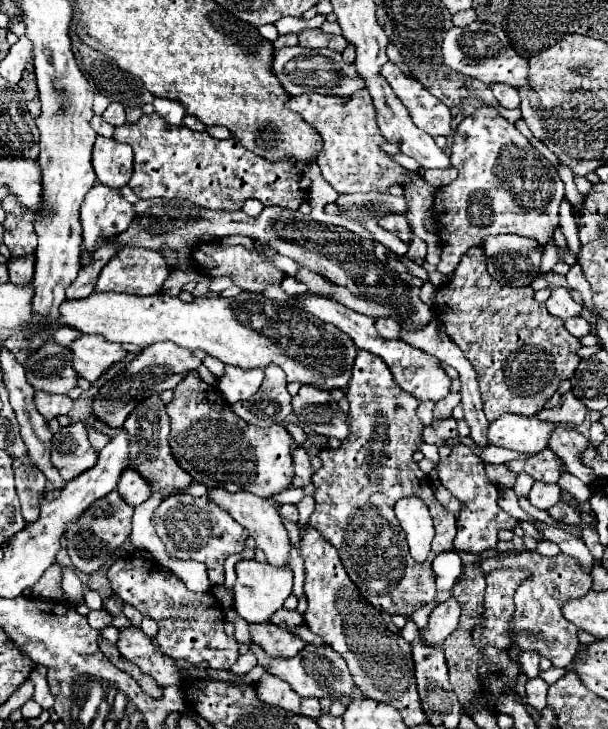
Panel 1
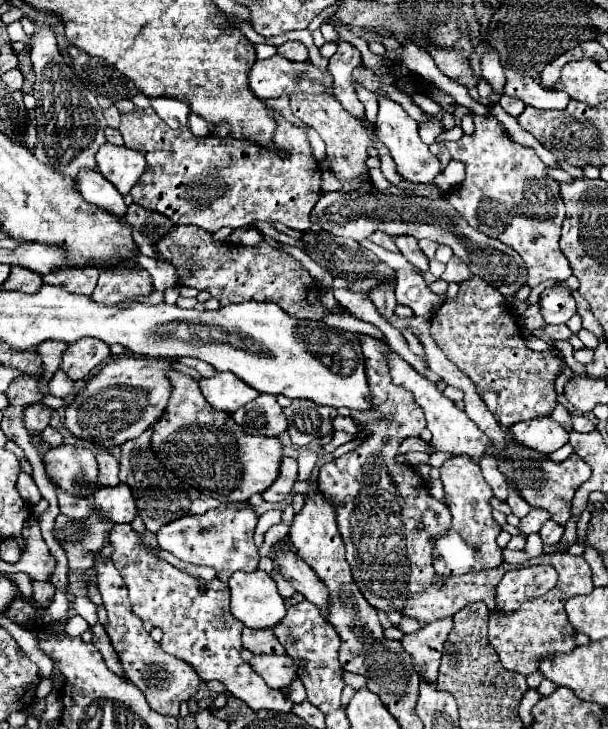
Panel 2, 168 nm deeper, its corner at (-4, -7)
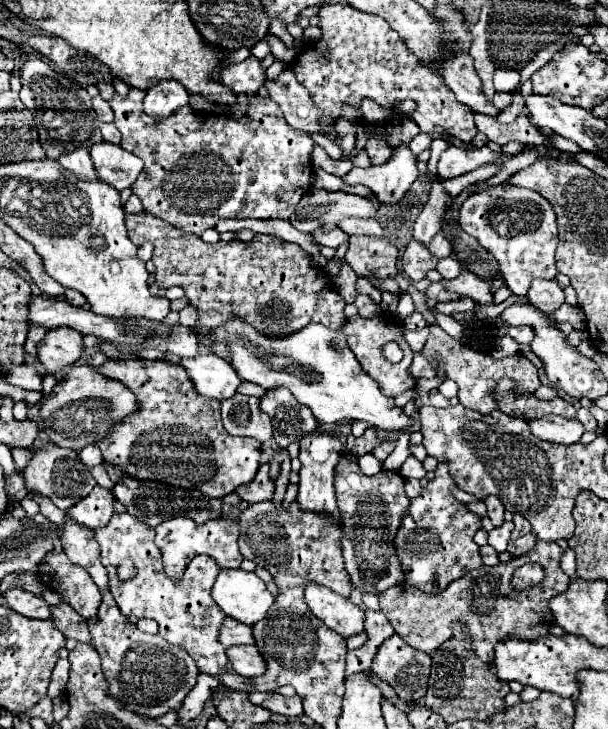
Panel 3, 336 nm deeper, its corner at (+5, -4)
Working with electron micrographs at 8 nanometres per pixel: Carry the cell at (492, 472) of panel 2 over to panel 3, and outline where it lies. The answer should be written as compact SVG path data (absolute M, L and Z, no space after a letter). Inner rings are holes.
M487 496L485 500L485 506L487 506L487 516L491 518L493 526L499 526L503 522L503 514L505 514L505 506L501 504L501 500L497 496Z

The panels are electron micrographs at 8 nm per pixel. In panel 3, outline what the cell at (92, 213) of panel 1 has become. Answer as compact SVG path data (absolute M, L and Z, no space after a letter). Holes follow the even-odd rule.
M79 148L79 150L73 150L65 156L61 156L59 164L65 170L73 172L79 180L95 180L97 178L97 172L95 172L93 162L89 158L89 150L85 150L85 148Z

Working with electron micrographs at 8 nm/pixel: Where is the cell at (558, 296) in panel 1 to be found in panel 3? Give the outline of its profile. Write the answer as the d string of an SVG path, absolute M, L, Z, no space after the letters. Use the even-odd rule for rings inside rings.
M543 278L531 282L527 298L529 304L541 310L543 314L553 314L565 302L563 288L557 284L557 280L543 280Z

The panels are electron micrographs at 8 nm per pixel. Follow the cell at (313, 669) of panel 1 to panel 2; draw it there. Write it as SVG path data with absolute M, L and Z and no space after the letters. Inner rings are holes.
M254 655L250 667L274 689L284 689L296 679L298 663L286 655Z

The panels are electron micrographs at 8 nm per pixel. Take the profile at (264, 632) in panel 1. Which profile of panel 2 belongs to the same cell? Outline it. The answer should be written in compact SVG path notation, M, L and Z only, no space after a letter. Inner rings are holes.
M244 627L244 631L242 631L242 647L252 651L252 653L270 653L270 655L282 655L284 653L284 647L274 637L272 629L250 631L248 627Z

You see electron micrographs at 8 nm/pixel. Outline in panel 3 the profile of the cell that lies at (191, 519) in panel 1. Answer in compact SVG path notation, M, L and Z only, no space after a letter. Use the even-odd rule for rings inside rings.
M189 516L183 518L169 518L165 522L161 522L155 528L155 544L161 550L161 558L165 564L165 570L171 574L171 578L177 578L175 574L181 574L185 570L185 566L197 556L197 554L207 554L211 558L217 560L219 568L239 568L239 564L243 562L243 556L239 552L237 540L239 540L239 522L227 516L219 516L215 520L207 520L203 524L197 524L193 520L189 520Z

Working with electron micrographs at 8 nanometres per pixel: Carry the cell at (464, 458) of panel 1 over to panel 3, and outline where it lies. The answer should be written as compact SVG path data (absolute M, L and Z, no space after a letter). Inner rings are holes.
M439 462L435 478L423 488L423 492L411 500L409 522L397 532L397 556L405 568L405 582L421 588L423 592L441 592L457 576L465 576L469 570L481 568L481 552L473 542L475 532L481 528L481 516L471 512L467 504L453 496L455 480L449 474L449 464ZM471 534L471 536L469 536Z

